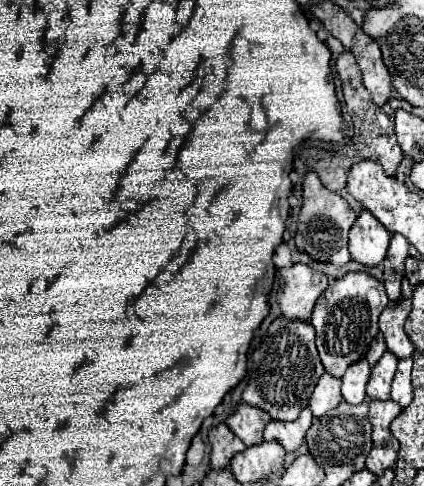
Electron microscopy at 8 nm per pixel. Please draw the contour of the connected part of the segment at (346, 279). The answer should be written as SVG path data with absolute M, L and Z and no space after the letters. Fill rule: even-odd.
M363 271L347 273L323 291L321 299L317 299L317 305L313 309L311 325L317 331L319 357L321 357L321 363L329 375L343 377L345 369L365 355L365 351L369 349L369 343L379 333L377 319L379 319L381 311L385 309L387 301L389 299L385 295L383 283L379 283L375 277L371 277L369 273L363 273ZM371 291L379 293L377 305L373 305L367 299Z

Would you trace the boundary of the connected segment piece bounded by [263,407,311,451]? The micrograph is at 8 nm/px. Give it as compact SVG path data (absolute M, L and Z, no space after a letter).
M305 407L297 421L291 421L291 423L269 421L263 431L263 437L267 441L279 441L285 447L285 451L295 451L301 447L309 427L311 427L311 411Z

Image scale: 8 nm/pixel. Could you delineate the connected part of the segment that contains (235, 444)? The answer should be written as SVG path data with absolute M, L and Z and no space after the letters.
M225 423L215 425L209 435L207 435L209 443L211 443L211 467L213 469L225 469L229 465L229 461L233 459L235 453L245 449L245 443L241 439L237 439L233 435L233 431L229 431L229 427Z

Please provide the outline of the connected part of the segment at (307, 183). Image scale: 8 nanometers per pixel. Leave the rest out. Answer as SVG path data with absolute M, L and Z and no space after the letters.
M307 171L305 179L303 179L303 207L299 213L297 233L295 233L297 249L305 251L315 261L345 265L349 261L347 233L349 233L355 219L357 219L357 213L349 207L349 203L339 193L329 191L321 183L317 173Z

